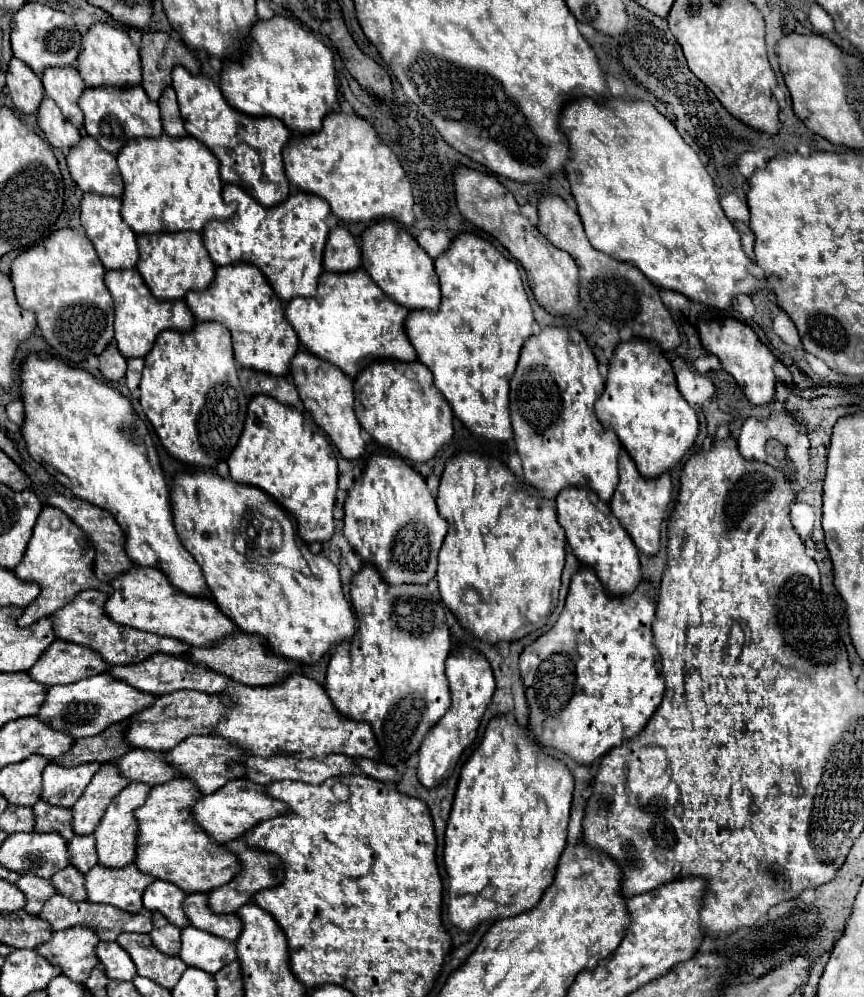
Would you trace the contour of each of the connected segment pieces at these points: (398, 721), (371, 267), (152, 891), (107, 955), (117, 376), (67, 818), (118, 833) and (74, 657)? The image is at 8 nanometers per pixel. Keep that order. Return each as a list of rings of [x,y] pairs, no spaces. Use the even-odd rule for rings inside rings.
[[[363,564],[351,578],[351,602],[359,628],[351,644],[335,648],[327,666],[325,690],[341,714],[373,726],[383,748],[383,762],[397,766],[419,750],[423,736],[449,708],[445,660],[451,640],[445,608],[433,600],[427,586],[391,586],[371,564]]]
[[[381,220],[379,224],[367,226],[361,234],[361,266],[369,272],[375,284],[383,292],[387,292],[387,296],[391,296],[393,302],[409,310],[439,308],[441,292],[433,260],[409,234],[409,230],[403,228],[403,224],[391,224],[391,220]]]
[[[155,880],[143,894],[143,908],[161,912],[171,924],[179,928],[187,928],[187,916],[183,916],[183,900],[185,892],[175,888],[175,884]]]
[[[101,942],[97,956],[111,980],[133,980],[137,976],[133,960],[117,942]]]
[[[111,342],[103,354],[99,356],[99,362],[101,362],[101,374],[111,380],[111,382],[119,382],[123,376],[125,376],[125,370],[127,370],[127,360],[125,356],[117,350],[117,346]]]
[[[39,800],[35,806],[35,832],[59,832],[67,842],[75,836],[71,832],[71,808],[55,808],[45,800]]]
[[[131,782],[127,788],[123,788],[119,792],[119,796],[113,798],[105,816],[101,818],[99,826],[93,832],[97,838],[99,864],[111,866],[111,868],[121,868],[135,860],[135,808],[139,808],[139,804],[143,804],[143,800],[147,798],[147,792],[151,792],[151,788],[153,786],[149,786],[149,784]]]
[[[55,640],[29,670],[29,676],[45,686],[55,686],[103,674],[107,668],[113,668],[113,664],[107,664],[93,648],[89,650],[87,646]]]

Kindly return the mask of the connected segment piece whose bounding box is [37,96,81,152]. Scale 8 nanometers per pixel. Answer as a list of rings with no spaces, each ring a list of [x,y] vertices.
[[[45,96],[45,100],[39,104],[37,124],[47,136],[47,142],[65,152],[81,140],[79,128],[75,128],[69,120],[63,118],[59,106],[49,96]]]

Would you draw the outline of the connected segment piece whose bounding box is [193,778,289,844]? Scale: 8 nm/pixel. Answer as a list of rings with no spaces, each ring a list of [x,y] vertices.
[[[231,780],[229,784],[225,784],[223,788],[219,788],[217,792],[203,796],[199,800],[199,804],[193,806],[193,814],[197,824],[217,842],[227,844],[235,838],[239,838],[241,834],[253,830],[257,824],[261,824],[261,820],[269,820],[269,818],[277,818],[281,814],[289,812],[289,806],[281,800],[275,800],[267,794],[265,786],[259,786],[251,780]]]

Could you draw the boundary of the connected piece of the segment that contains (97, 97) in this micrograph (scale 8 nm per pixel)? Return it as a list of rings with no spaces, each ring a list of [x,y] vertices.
[[[139,84],[131,88],[85,88],[79,98],[79,108],[85,114],[85,132],[111,154],[117,154],[131,138],[157,138],[163,134],[159,106],[157,102],[149,100]]]

